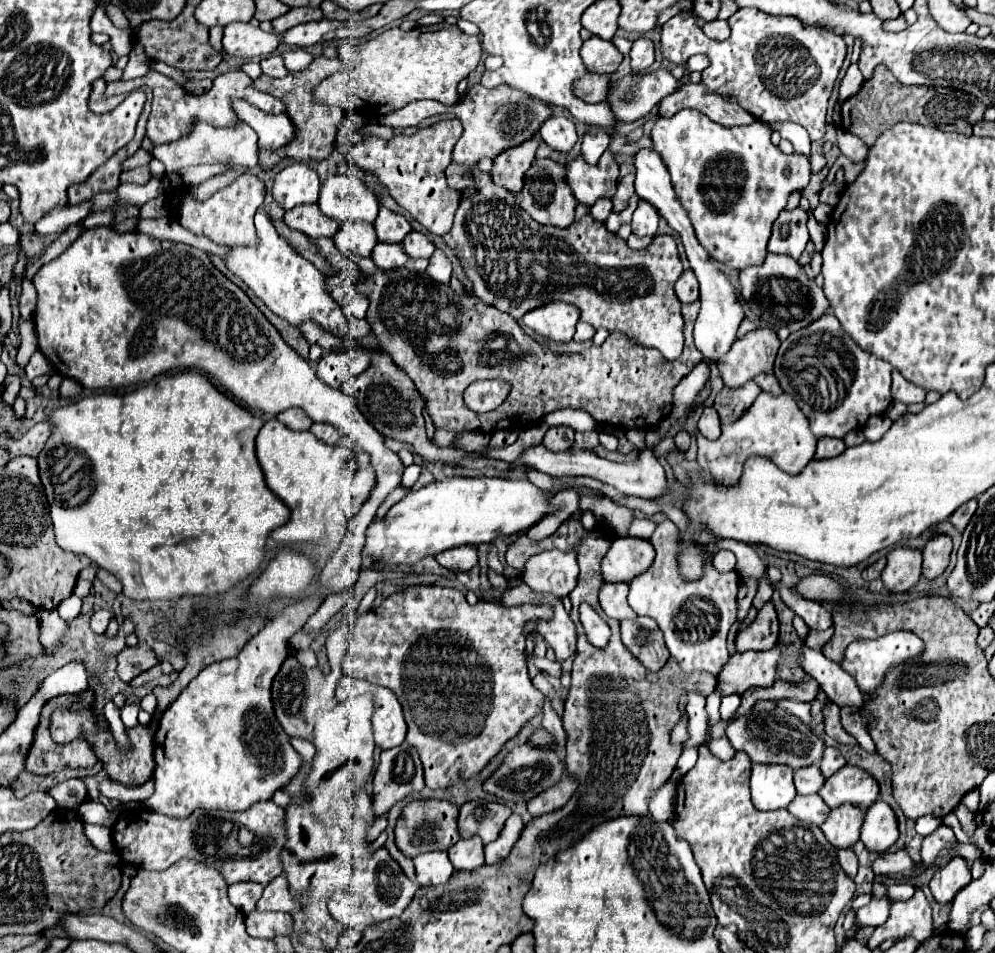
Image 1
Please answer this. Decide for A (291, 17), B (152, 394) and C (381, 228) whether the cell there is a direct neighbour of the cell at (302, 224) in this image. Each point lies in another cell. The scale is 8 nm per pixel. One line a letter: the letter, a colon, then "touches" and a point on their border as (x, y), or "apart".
A: apart
B: apart
C: apart

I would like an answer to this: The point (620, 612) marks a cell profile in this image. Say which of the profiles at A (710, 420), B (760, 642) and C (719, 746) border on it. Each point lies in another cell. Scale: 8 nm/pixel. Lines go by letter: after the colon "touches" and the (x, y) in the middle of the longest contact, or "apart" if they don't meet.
A: apart
B: apart
C: apart

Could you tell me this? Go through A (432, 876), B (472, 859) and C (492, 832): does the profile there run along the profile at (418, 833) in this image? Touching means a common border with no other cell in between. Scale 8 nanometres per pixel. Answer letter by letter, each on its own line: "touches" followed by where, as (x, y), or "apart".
A: touches (429, 851)
B: touches (453, 845)
C: touches (458, 824)

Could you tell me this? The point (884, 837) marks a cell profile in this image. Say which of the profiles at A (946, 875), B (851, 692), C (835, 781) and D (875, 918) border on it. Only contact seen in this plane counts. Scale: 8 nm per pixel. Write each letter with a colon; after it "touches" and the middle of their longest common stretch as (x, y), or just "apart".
A: apart
B: apart
C: touches (872, 804)
D: apart

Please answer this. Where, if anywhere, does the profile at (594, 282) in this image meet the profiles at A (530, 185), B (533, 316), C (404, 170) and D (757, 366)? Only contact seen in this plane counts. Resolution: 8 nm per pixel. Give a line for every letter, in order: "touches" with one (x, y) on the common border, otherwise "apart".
A: touches (539, 222)
B: touches (552, 302)
C: touches (453, 217)
D: apart

